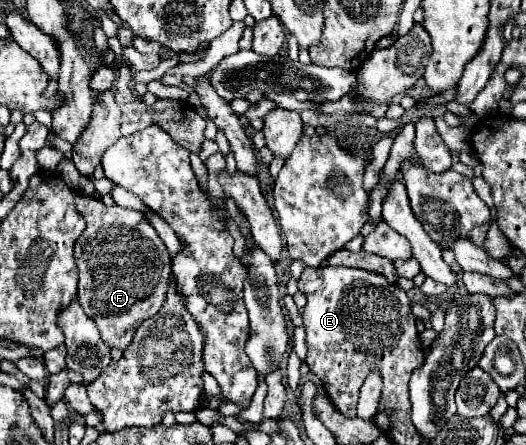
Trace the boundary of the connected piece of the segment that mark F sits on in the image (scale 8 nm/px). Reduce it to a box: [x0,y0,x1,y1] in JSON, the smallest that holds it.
[75,196,171,350]

